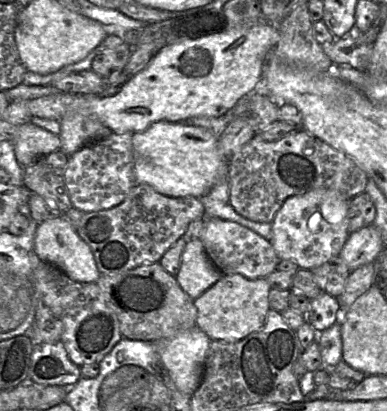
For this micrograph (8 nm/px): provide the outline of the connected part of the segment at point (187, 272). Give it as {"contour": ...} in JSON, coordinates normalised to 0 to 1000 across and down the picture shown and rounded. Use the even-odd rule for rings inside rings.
{"contour":[[[517,582],[481,591],[455,669],[468,701],[501,730],[558,691],[576,667],[540,633]]]}

